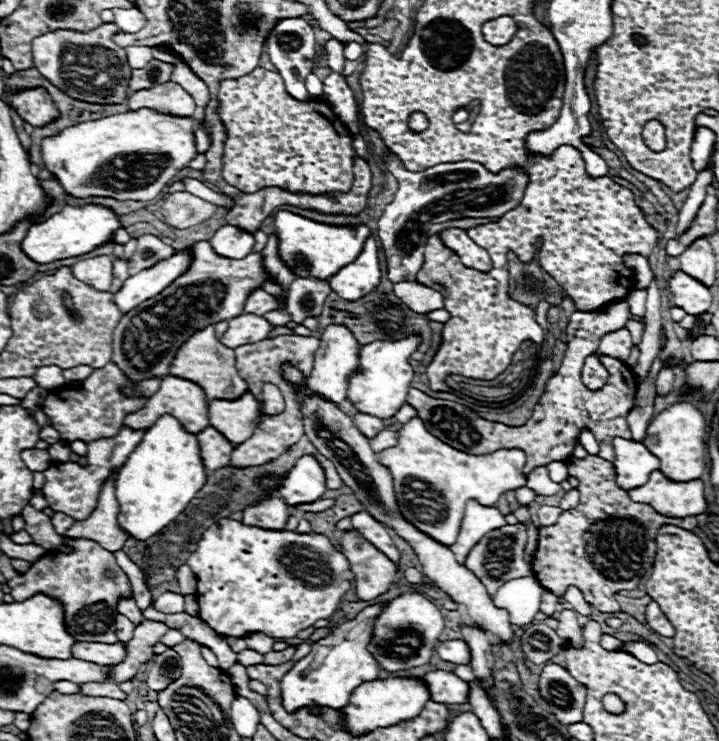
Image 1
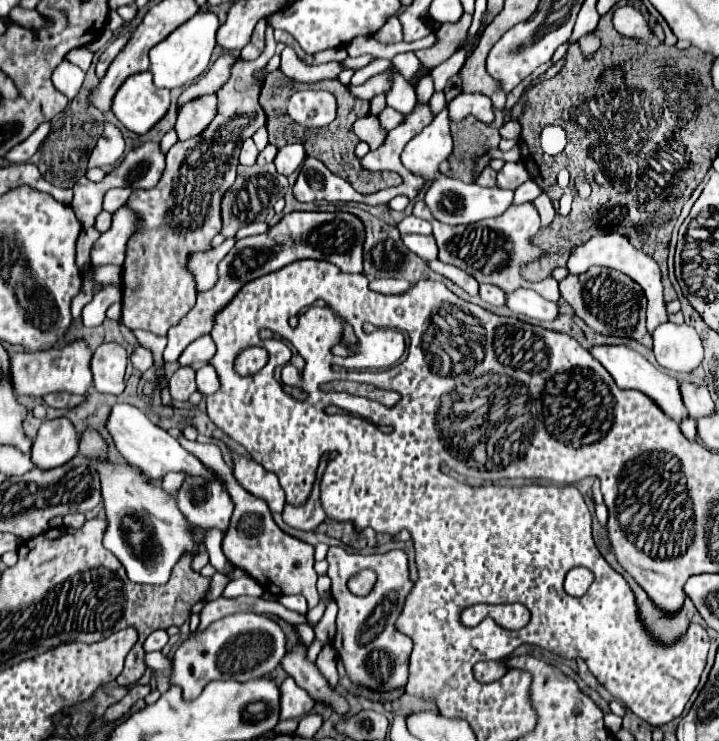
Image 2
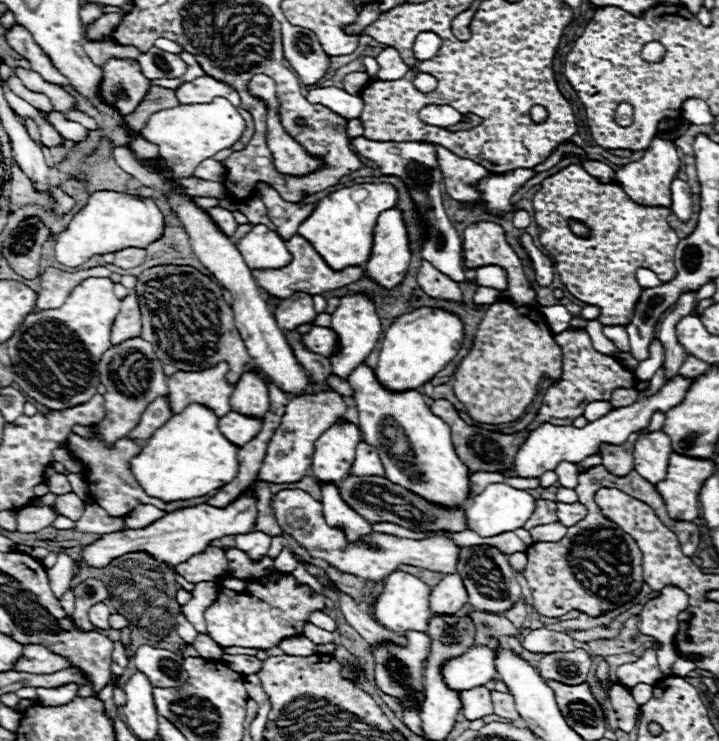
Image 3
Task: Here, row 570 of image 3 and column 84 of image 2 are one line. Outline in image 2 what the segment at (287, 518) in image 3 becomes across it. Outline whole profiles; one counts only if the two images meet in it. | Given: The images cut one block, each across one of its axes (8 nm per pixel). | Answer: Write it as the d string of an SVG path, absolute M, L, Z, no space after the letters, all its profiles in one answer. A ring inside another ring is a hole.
M84 340L72 342L64 348L46 350L46 352L18 352L10 354L10 382L14 394L18 396L46 396L50 392L74 392L86 394L92 386L92 372L90 372L90 350ZM88 430L84 432L82 436L82 442L80 442L80 452L88 458L106 458L106 442L98 436L98 432L94 430Z

